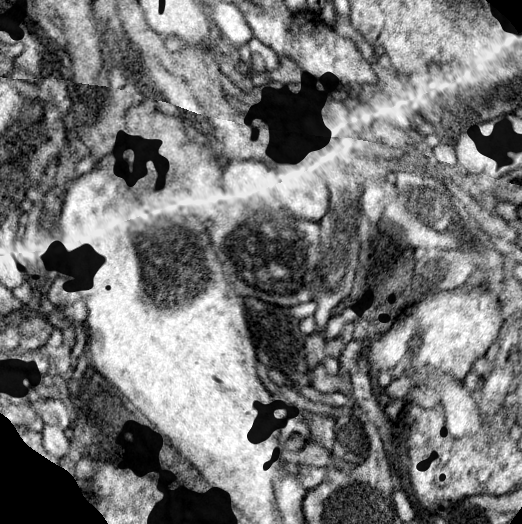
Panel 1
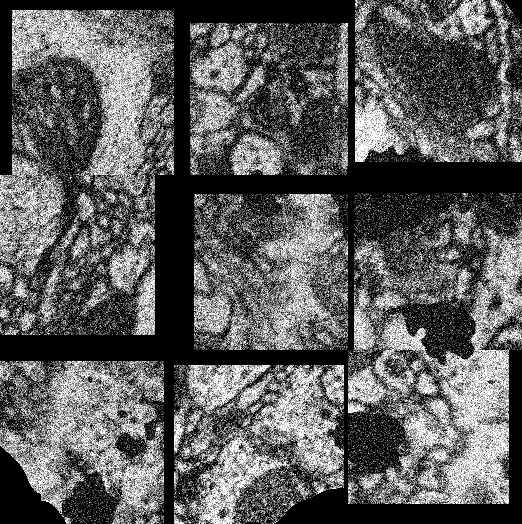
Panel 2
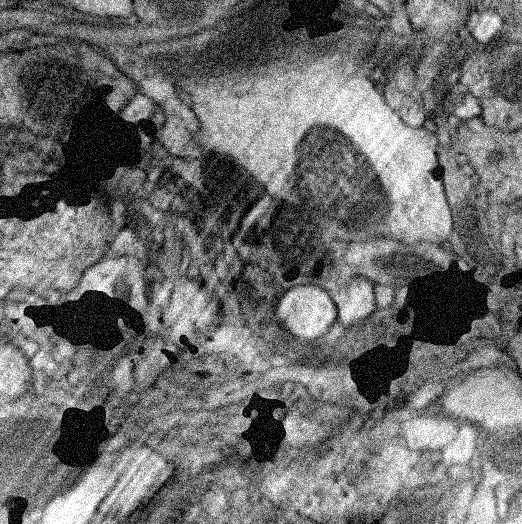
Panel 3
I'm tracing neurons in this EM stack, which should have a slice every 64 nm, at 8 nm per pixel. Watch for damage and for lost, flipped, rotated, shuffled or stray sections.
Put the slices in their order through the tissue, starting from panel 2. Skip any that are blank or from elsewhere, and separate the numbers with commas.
2, 3, 1

